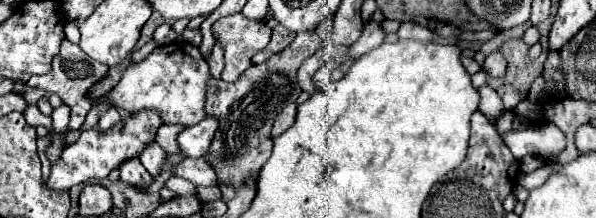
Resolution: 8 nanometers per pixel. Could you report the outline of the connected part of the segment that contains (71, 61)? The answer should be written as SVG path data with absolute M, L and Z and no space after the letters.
M62 38L60 52L52 58L52 70L50 70L48 74L42 74L42 76L32 76L32 78L28 80L28 86L32 86L32 88L42 88L42 90L46 90L46 92L58 94L58 96L70 106L70 110L72 110L70 130L78 130L78 128L84 124L86 114L90 112L90 108L92 108L92 104L94 104L94 100L90 100L90 98L86 96L88 88L90 88L94 82L102 80L106 74L108 74L108 66L106 66L106 64L94 62L92 58L88 58L88 56L82 52L82 48L80 48L78 44L72 44L70 40Z

